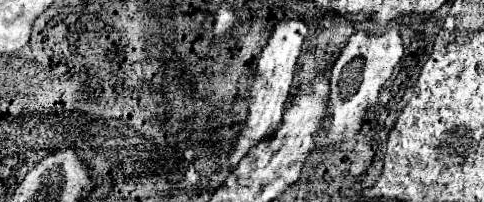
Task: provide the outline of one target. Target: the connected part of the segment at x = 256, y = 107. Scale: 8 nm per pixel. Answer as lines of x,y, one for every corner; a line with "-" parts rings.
289,19
275,25
273,35
267,41
267,47
259,55
257,61
257,77
251,91
251,103
249,103
249,117
245,125
239,131
239,139
235,141
235,151
229,157
231,167
237,167
237,163
249,153
251,147
255,147
259,141
265,141
271,131
277,131
283,115
283,103
287,99
291,79
295,73
295,63
303,45
303,39
307,35
307,25
301,19

